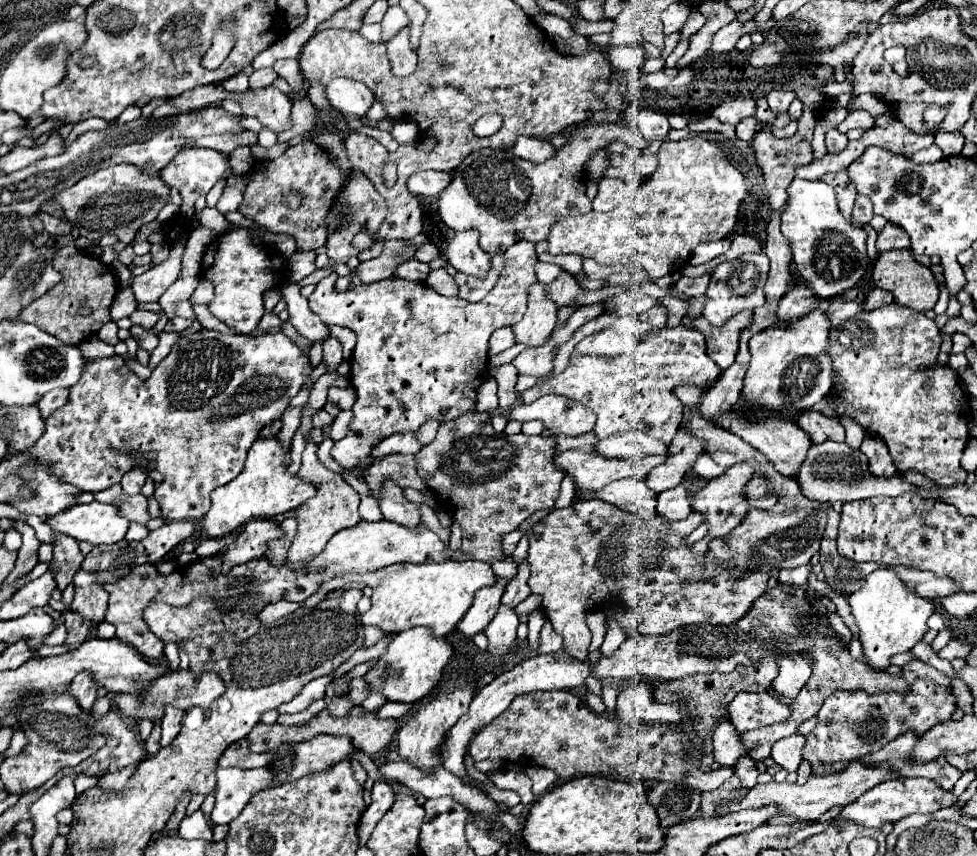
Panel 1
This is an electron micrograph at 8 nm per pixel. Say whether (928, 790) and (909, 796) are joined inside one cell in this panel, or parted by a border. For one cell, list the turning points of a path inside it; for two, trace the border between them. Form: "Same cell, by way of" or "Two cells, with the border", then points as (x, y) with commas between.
Same cell, by way of (921, 797)

